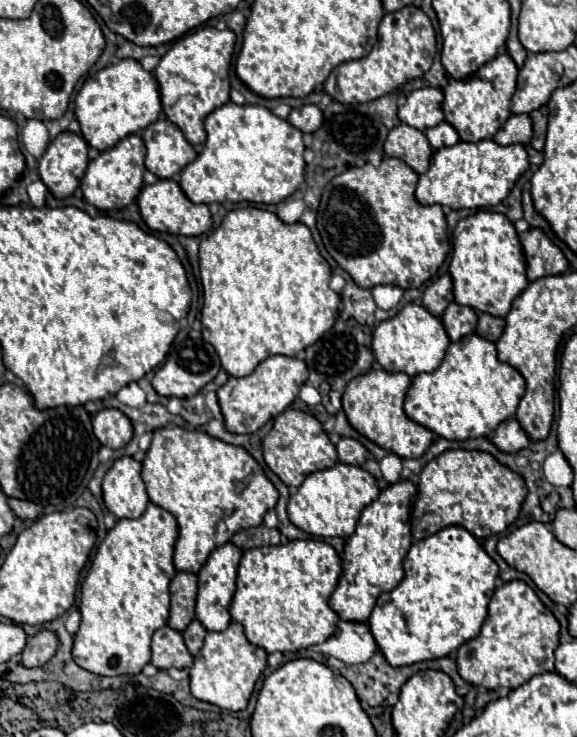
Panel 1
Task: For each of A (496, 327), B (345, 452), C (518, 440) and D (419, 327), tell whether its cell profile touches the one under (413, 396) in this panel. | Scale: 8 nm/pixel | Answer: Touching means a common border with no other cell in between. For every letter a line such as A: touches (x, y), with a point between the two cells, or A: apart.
A: touches (485, 337)
B: apart
C: touches (500, 423)
D: touches (438, 366)

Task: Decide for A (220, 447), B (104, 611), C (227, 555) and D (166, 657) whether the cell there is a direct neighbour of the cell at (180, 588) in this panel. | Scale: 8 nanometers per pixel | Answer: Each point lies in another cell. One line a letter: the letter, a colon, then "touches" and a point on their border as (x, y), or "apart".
A: touches (188, 571)
B: touches (169, 597)
C: touches (196, 596)
D: touches (174, 629)

